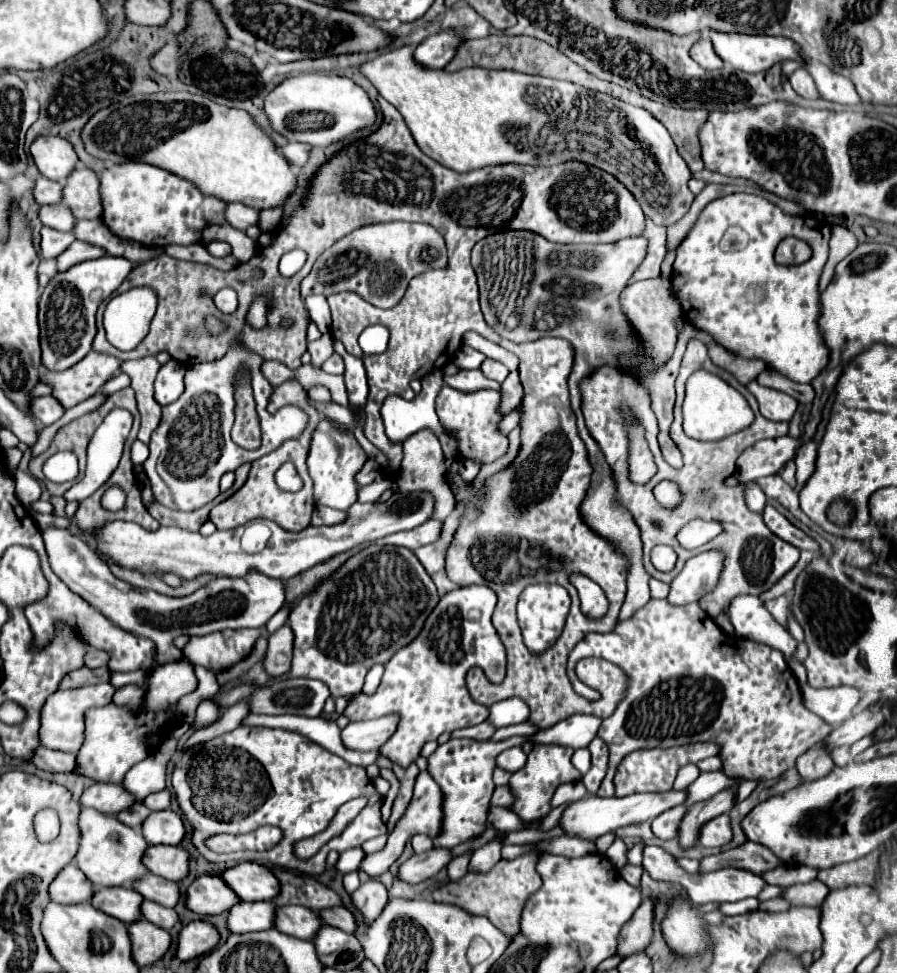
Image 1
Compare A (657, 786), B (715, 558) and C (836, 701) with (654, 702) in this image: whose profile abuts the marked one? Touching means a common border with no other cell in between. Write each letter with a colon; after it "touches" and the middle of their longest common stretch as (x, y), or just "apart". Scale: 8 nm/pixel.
A: touches (662, 747)
B: touches (680, 604)
C: touches (811, 710)

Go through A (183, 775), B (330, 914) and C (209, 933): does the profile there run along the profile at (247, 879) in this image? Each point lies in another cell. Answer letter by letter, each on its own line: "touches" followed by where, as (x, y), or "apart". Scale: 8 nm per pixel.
A: touches (248, 861)
B: apart
C: apart

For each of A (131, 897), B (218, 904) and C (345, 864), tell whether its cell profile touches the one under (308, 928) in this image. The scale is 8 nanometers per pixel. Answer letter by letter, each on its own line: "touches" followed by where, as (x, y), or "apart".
A: apart
B: apart
C: apart

